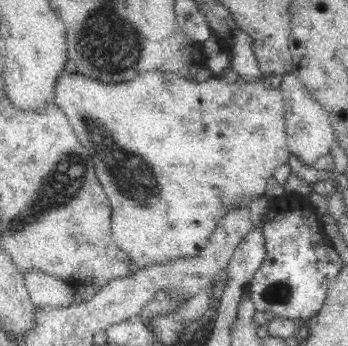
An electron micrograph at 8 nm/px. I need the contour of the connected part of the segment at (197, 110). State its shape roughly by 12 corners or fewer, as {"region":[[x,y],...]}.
{"region":[[62,72],[112,238],[195,257],[288,164],[282,90]]}

